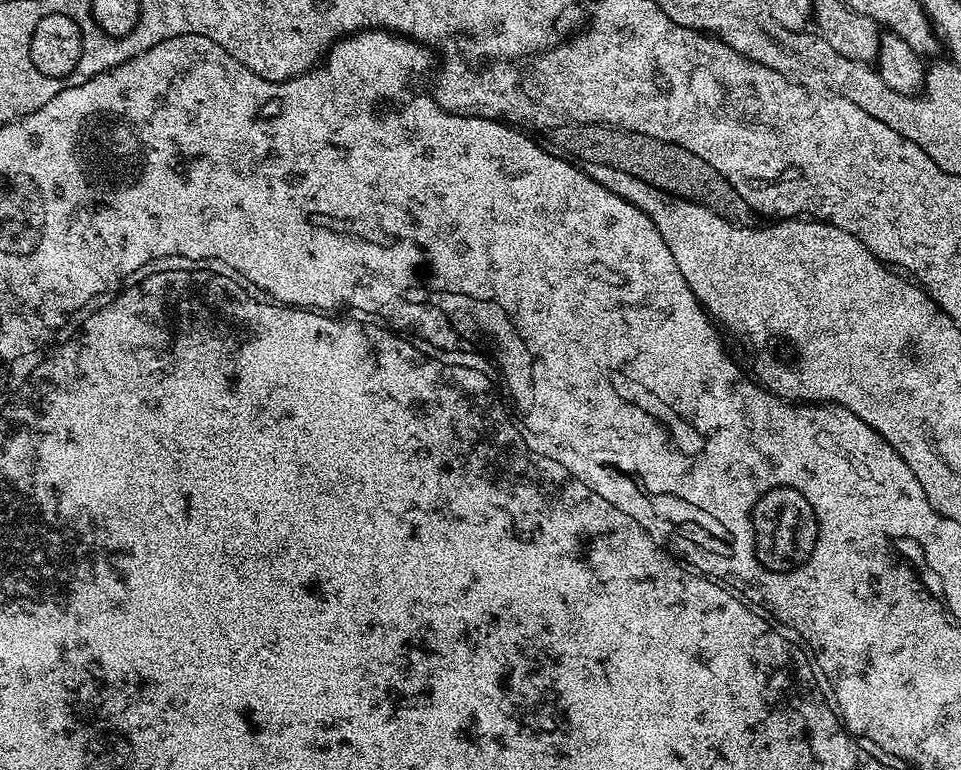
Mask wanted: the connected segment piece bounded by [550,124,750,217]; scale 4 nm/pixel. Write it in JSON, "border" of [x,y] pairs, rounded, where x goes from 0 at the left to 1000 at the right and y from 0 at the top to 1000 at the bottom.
{"border":[[[626,161],[581,164],[573,168],[572,177],[575,187],[573,191],[596,209],[607,210],[609,214],[630,213],[643,221],[651,221],[651,226],[660,226],[660,231],[668,231],[668,236],[676,236],[676,242],[685,247],[735,268],[746,278],[761,278],[763,282],[779,279],[780,271],[772,252],[768,252],[768,247],[764,247],[764,242],[760,242],[760,236],[751,231],[751,226],[747,226],[743,216],[735,216],[735,210],[730,210],[726,200],[718,200],[718,195],[704,187],[689,184],[685,179],[676,179],[663,171],[647,171],[643,166]]]}

